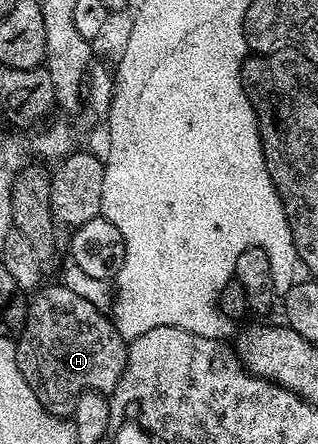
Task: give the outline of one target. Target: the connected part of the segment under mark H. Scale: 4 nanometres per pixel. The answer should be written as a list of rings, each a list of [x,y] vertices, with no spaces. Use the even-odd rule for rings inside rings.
[[[42,286],[29,297],[26,305],[26,329],[16,337],[18,350],[18,369],[30,391],[38,396],[38,400],[46,411],[53,416],[69,417],[74,411],[80,394],[85,392],[101,392],[109,394],[120,382],[122,371],[126,365],[127,341],[122,338],[107,313],[101,312],[84,301],[72,290],[63,286],[46,288]]]

